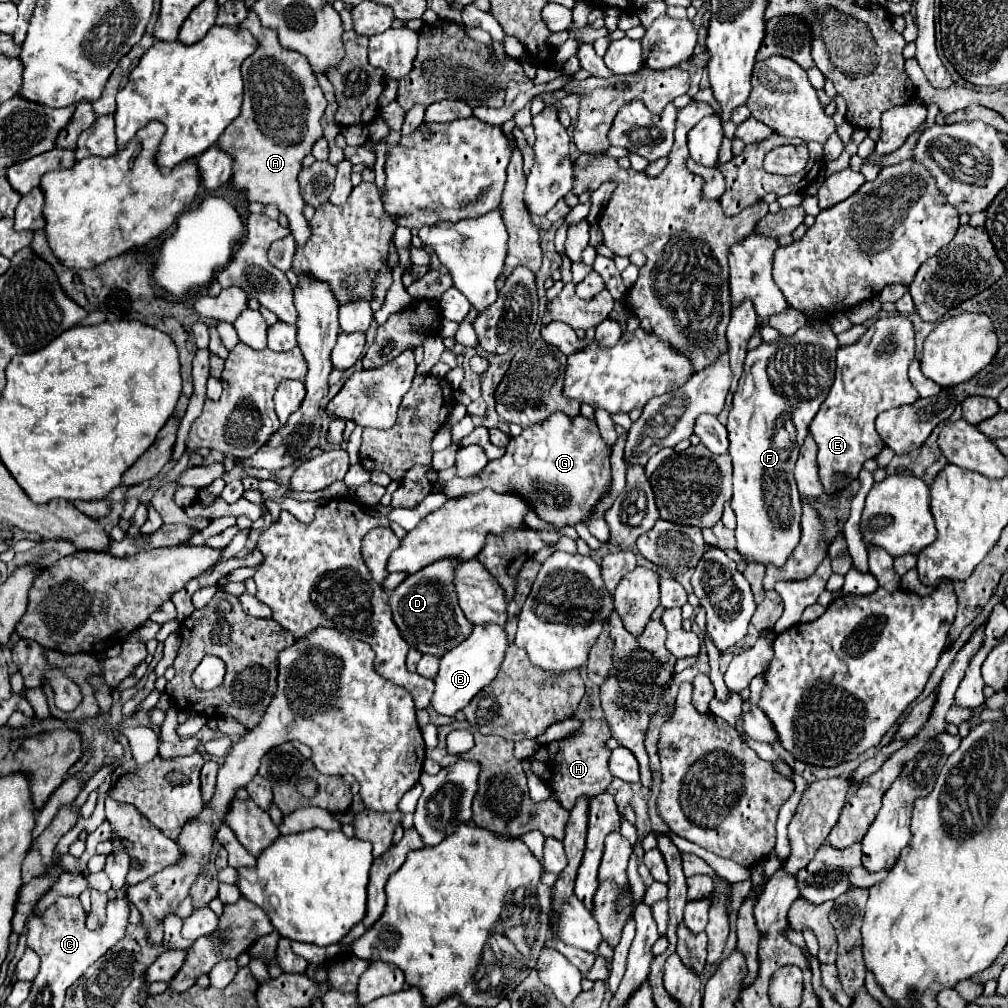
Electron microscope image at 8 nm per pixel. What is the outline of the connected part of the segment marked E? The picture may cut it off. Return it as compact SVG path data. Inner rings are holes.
M889 315L877 319L863 339L855 345L841 347L837 351L837 371L835 383L823 401L819 413L809 425L809 433L817 443L817 465L821 475L821 485L825 483L825 493L835 497L843 489L857 479L863 463L867 459L877 457L885 443L875 431L875 419L881 411L913 405L919 399L919 393L911 385L907 377L909 363L915 355L915 339L913 325L907 317ZM835 475L845 477L845 481L837 481Z

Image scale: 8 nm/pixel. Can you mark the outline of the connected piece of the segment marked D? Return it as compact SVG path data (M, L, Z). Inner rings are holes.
M445 559L435 561L433 565L423 567L421 571L407 575L389 595L393 621L399 625L399 631L403 639L415 647L419 653L441 657L443 653L457 647L461 641L465 641L473 629L473 625L461 615L461 607L455 593L455 567L461 563L461 559Z

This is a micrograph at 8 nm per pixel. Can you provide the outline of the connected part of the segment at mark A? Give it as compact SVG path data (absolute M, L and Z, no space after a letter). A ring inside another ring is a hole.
M251 9L237 29L251 31L259 45L257 51L241 65L245 83L241 113L219 137L217 147L225 149L233 157L231 183L235 191L245 193L247 201L277 205L279 211L289 217L289 227L297 245L303 245L309 239L311 229L301 213L305 203L299 193L297 175L301 171L303 157L309 155L313 143L323 137L319 119L323 117L327 101L309 61L305 61L301 53L281 47L277 31L263 27Z

